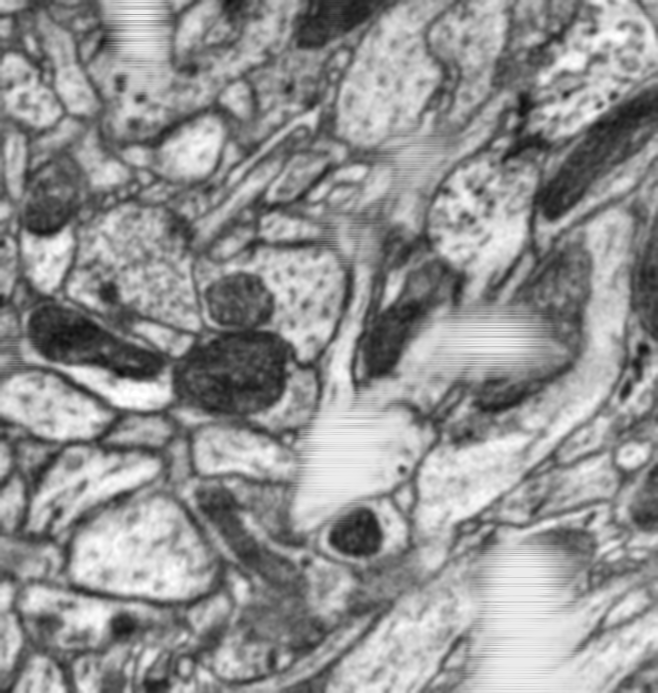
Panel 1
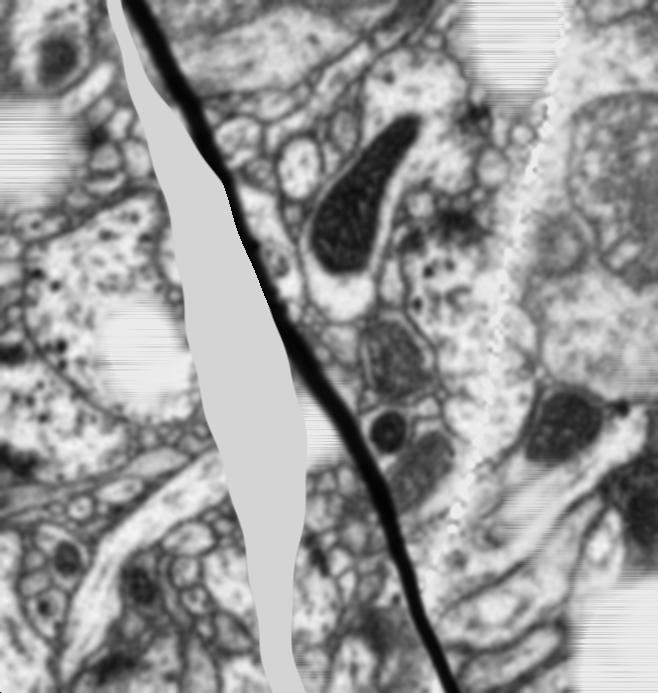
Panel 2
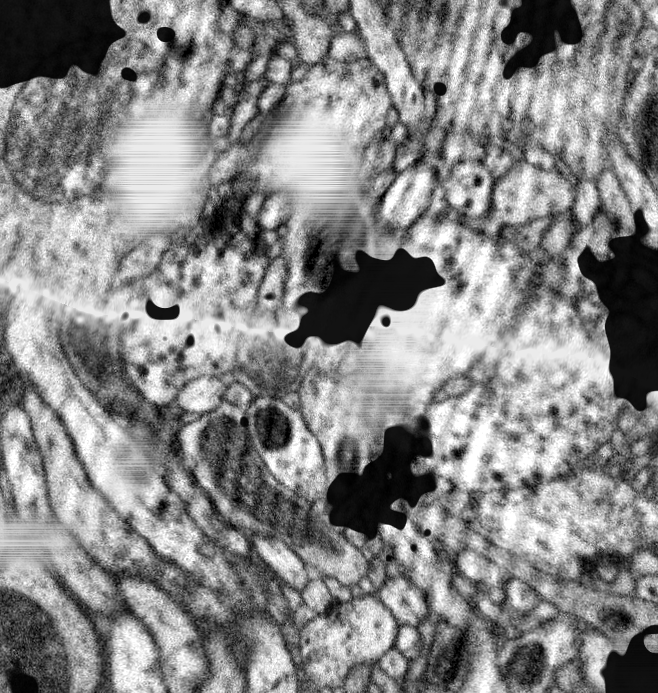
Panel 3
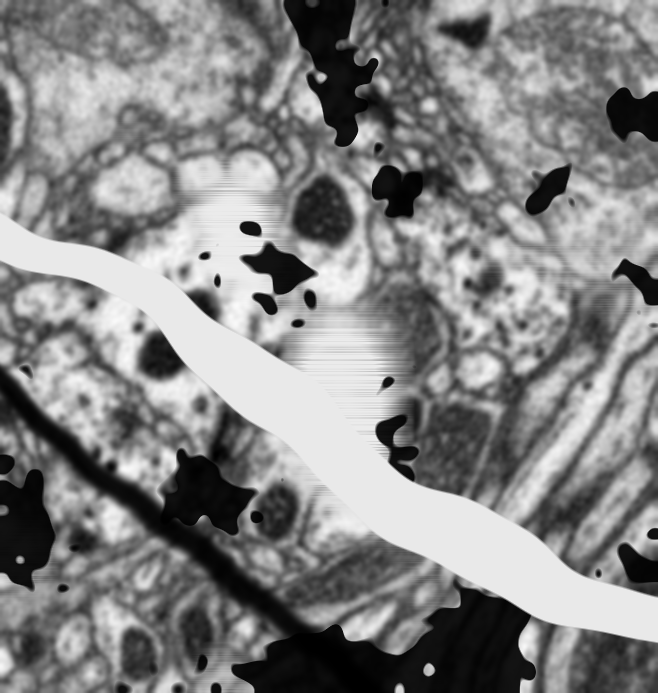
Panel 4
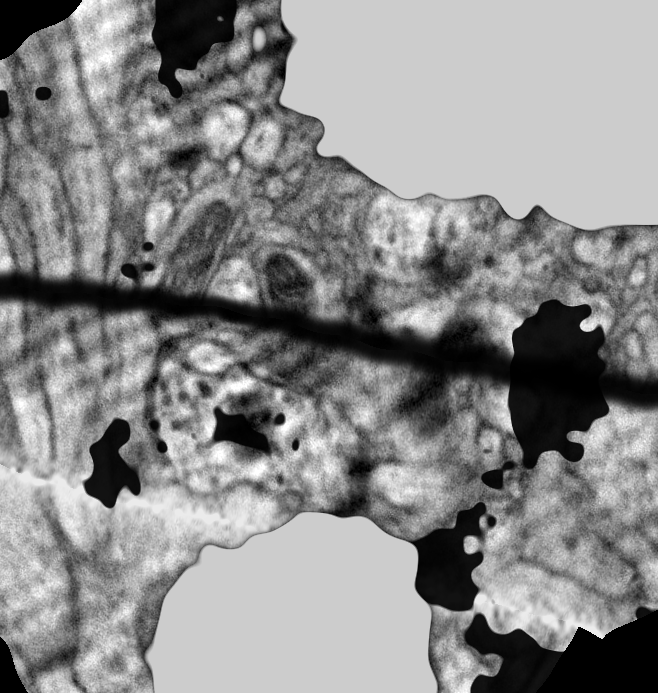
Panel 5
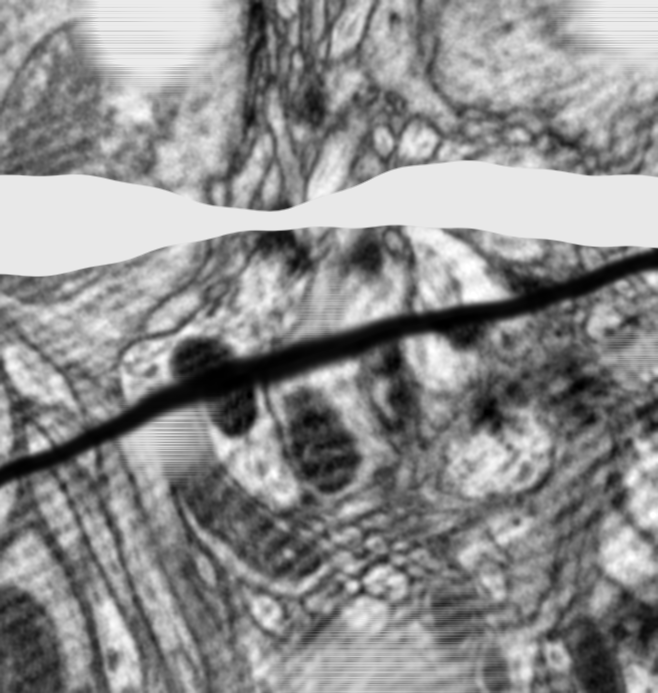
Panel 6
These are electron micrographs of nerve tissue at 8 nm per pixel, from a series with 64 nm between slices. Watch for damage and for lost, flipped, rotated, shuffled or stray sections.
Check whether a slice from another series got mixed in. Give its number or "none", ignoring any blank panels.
1

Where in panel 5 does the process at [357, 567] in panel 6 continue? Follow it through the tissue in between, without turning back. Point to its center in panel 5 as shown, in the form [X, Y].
[250, 174]

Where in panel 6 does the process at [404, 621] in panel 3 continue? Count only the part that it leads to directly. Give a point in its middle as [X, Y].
[381, 579]

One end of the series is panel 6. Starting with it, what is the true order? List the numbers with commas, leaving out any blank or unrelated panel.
6, 5, 4, 3, 2

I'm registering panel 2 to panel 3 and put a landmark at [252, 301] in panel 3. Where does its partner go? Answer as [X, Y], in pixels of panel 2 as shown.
[405, 290]

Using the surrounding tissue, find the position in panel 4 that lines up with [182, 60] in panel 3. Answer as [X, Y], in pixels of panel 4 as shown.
[471, 42]

